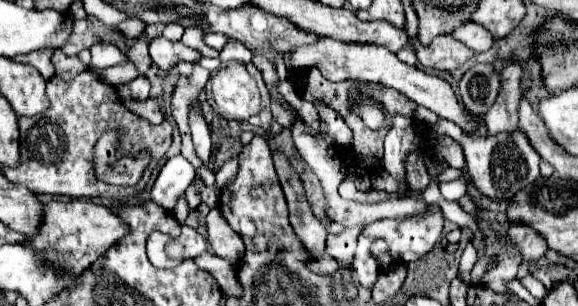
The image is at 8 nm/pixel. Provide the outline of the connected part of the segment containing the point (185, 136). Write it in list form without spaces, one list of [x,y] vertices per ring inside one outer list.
[[[194,67],[190,77],[180,75],[172,99],[170,99],[170,107],[172,107],[172,117],[176,119],[180,133],[182,133],[182,157],[188,159],[194,167],[200,167],[202,161],[198,159],[198,155],[194,153],[194,145],[190,139],[190,129],[188,129],[188,107],[190,103],[198,97],[198,93],[204,89],[206,81],[210,77],[210,71],[206,71],[204,67]]]

